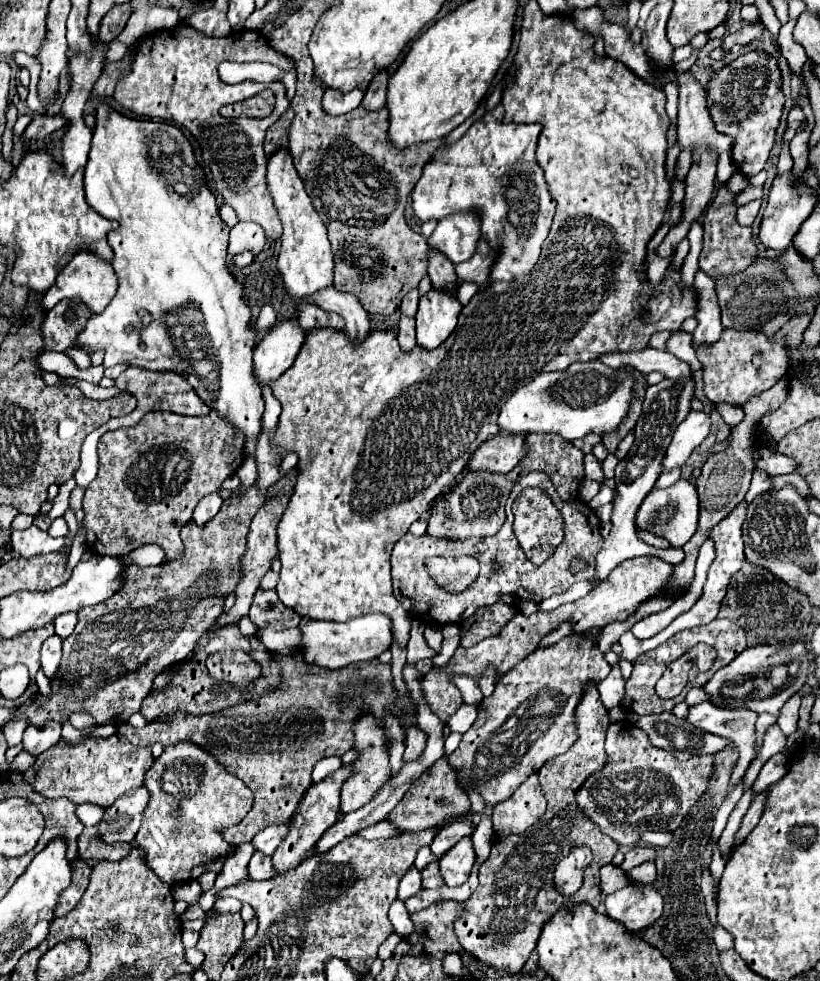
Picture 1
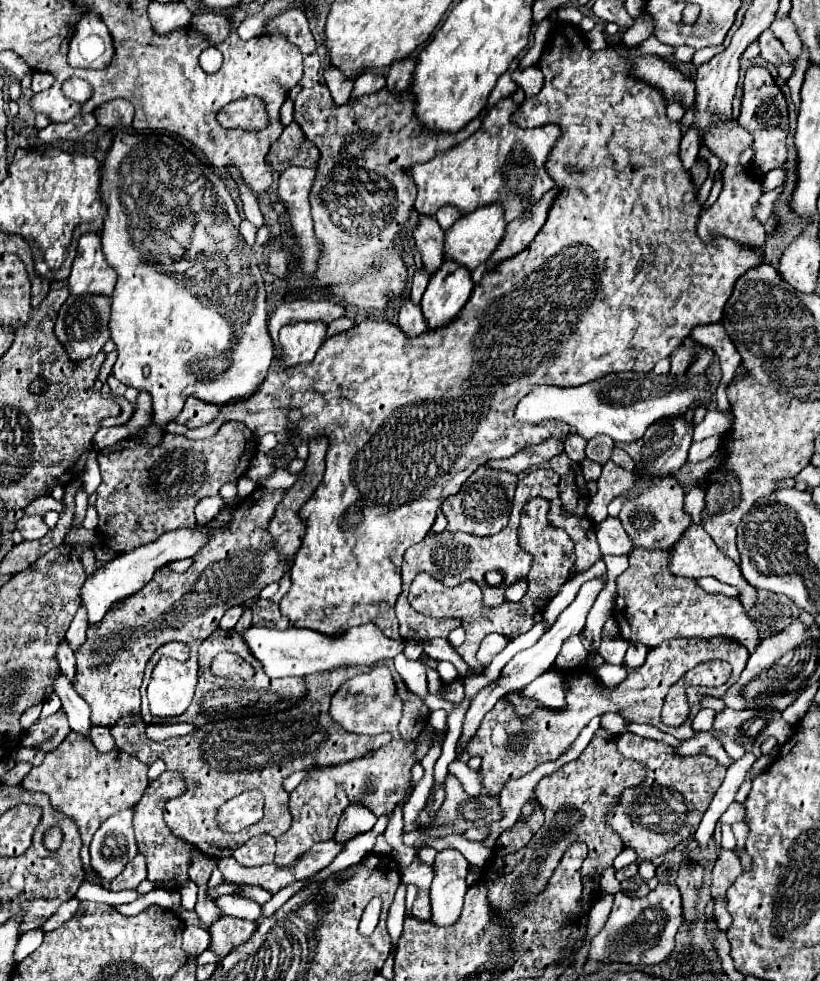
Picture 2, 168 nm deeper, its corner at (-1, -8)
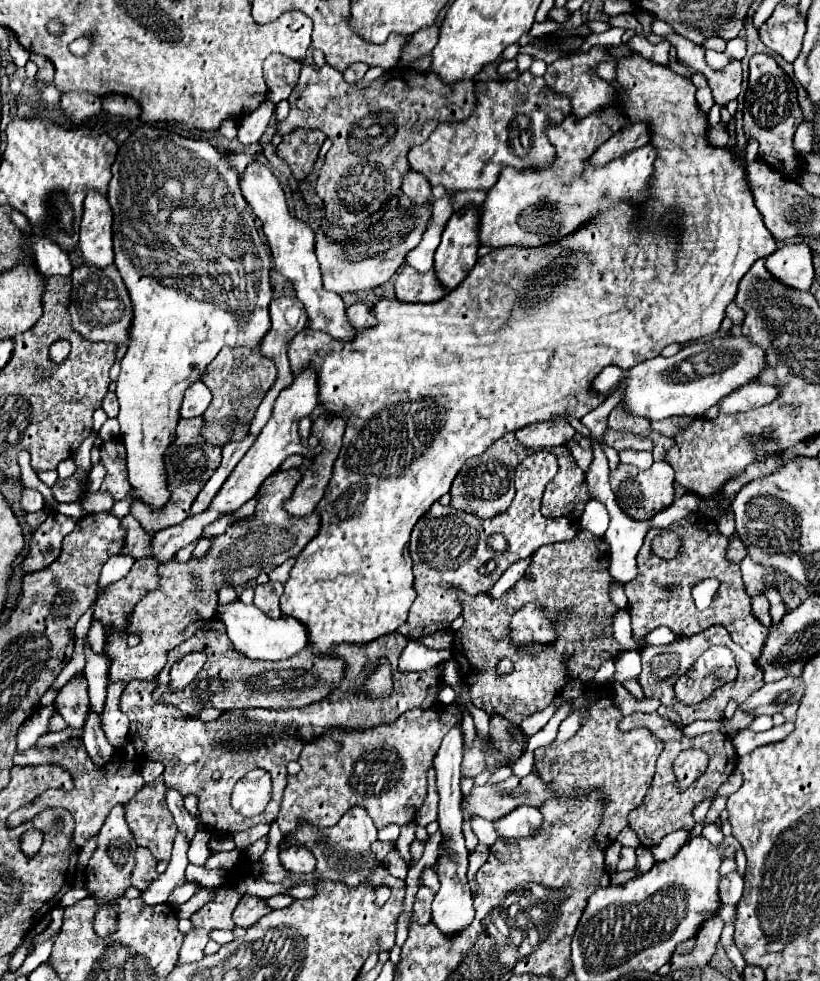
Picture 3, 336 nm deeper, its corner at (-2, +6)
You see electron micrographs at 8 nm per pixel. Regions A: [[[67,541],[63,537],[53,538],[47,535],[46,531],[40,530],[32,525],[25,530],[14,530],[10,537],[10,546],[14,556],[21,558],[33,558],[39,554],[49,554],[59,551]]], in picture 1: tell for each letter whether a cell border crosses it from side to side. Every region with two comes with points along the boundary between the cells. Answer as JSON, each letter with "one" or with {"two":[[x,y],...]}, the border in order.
{"A":"one"}

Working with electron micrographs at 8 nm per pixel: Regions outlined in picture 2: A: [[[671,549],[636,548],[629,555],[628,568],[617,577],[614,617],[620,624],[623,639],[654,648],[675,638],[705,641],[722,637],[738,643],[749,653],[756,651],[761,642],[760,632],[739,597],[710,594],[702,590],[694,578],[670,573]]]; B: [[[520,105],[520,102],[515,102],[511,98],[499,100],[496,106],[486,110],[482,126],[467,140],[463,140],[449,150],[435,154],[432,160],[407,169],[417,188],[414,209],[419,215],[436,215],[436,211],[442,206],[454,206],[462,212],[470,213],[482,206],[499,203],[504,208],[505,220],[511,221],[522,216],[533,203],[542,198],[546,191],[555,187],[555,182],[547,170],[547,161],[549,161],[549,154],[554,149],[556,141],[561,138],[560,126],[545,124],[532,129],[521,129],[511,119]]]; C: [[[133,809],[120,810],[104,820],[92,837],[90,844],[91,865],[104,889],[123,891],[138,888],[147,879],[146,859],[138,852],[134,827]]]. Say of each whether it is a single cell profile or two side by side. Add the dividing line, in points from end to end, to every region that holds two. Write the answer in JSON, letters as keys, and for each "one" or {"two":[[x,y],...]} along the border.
{"A":"one","B":"one","C":{"two":[[138,852],[112,880],[100,881]]}}

